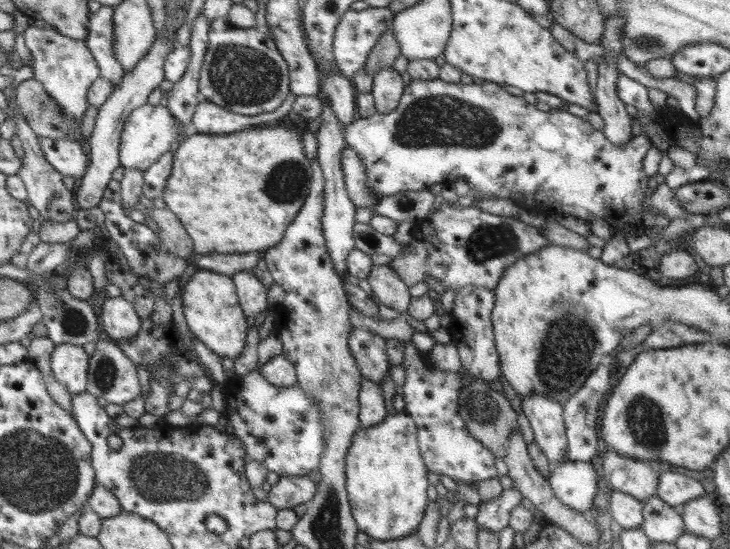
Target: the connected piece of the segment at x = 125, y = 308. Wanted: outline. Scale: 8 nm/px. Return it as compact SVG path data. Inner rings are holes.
M106 297L101 308L101 328L109 338L119 341L135 337L140 330L140 317L134 305L121 297Z

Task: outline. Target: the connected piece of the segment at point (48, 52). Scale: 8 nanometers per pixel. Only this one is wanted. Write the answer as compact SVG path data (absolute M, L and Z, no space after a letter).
M31 25L24 30L20 40L25 43L33 58L31 68L34 71L34 79L44 86L67 118L82 121L84 112L89 106L88 90L100 77L96 59L88 50L85 41L68 38L54 29Z

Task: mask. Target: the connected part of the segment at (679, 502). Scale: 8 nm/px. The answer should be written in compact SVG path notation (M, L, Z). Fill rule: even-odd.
M666 471L659 475L656 497L667 505L680 509L683 504L707 496L700 482L678 472Z

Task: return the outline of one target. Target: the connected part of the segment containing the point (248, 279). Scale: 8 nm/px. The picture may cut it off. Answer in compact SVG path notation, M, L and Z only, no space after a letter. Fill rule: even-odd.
M250 270L238 271L231 277L235 284L239 305L248 318L255 318L260 312L267 309L269 305L267 289Z

